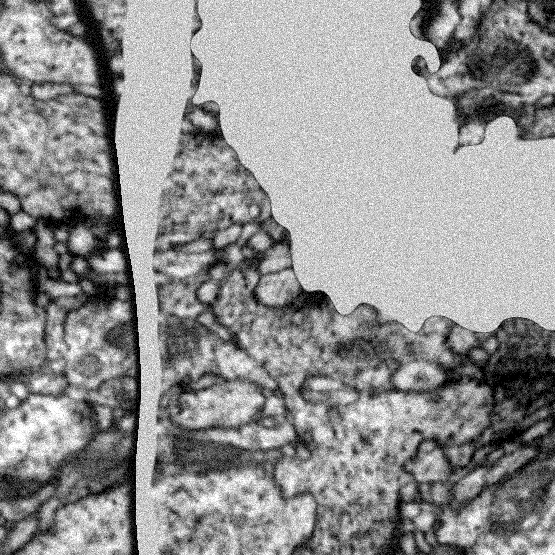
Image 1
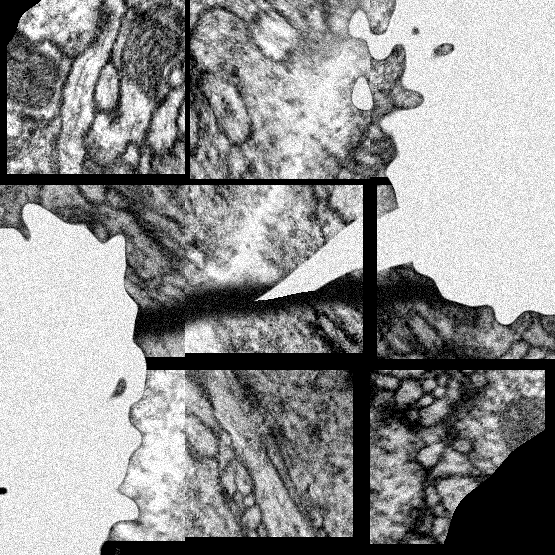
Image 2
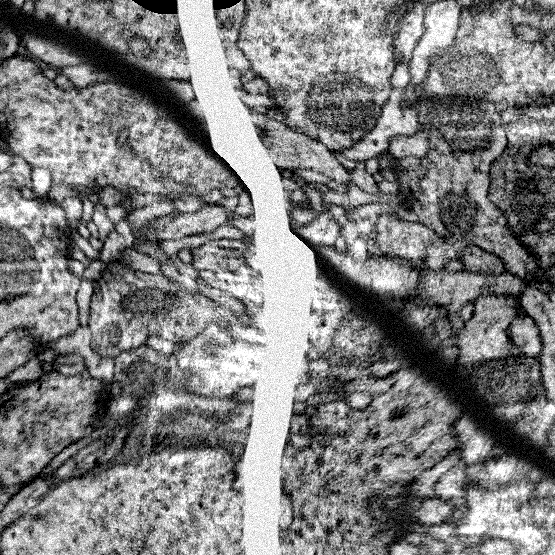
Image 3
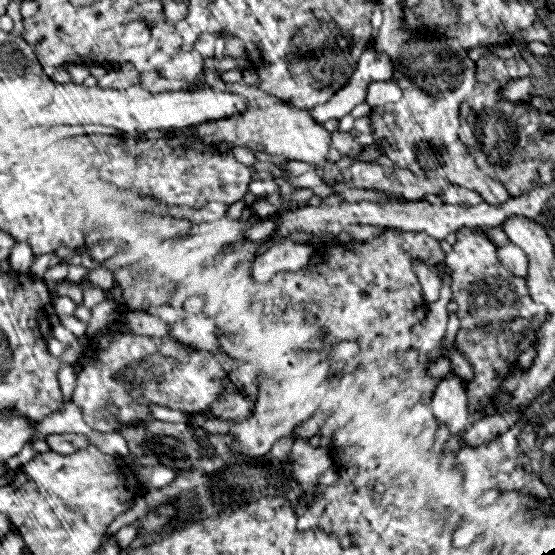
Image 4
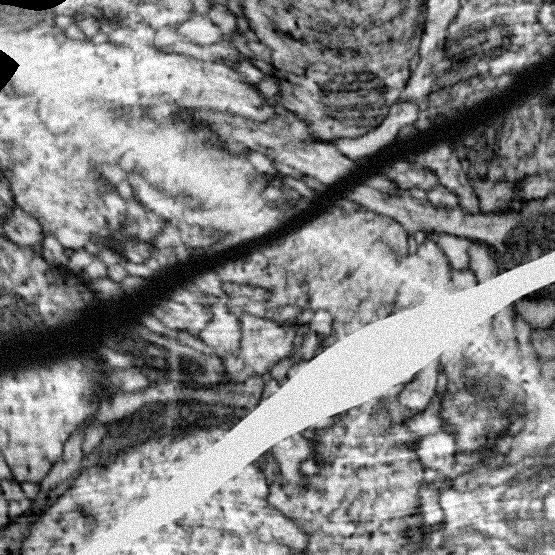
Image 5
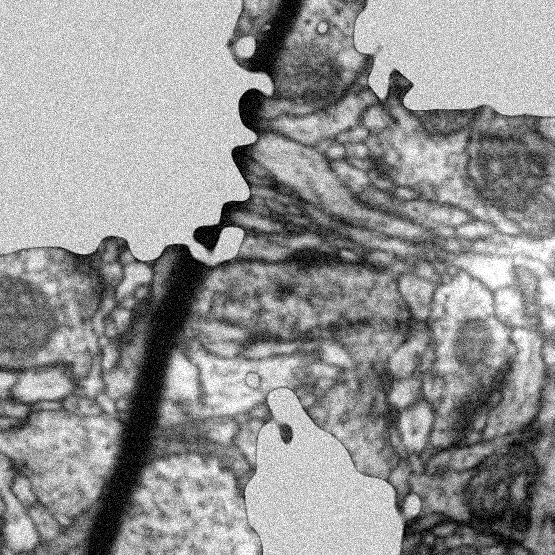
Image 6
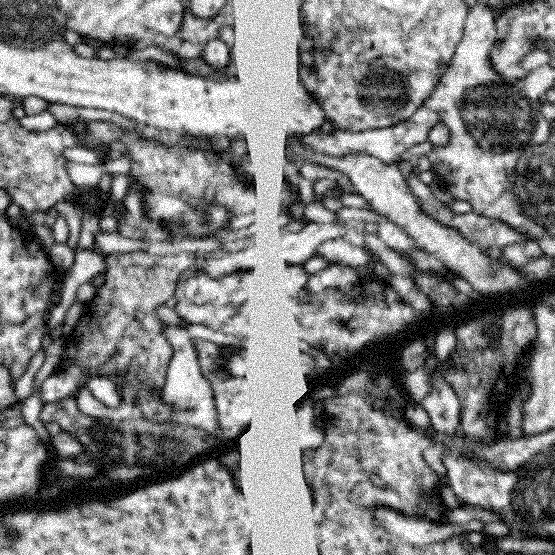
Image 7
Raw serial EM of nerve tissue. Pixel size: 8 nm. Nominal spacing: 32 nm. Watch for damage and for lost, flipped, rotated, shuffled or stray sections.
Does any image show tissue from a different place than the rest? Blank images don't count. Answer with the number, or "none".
none

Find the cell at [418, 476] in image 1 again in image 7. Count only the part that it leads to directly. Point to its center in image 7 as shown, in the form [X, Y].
[444, 409]

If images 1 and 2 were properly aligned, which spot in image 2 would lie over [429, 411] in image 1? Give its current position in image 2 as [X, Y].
[242, 66]

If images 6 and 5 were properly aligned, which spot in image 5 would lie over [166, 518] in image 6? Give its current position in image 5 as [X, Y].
[206, 523]

